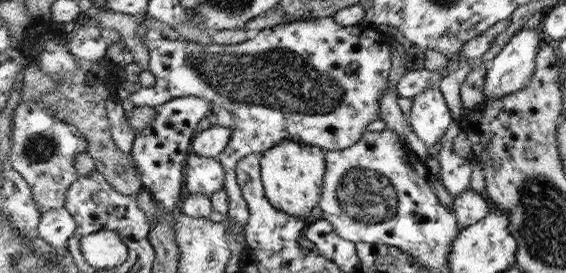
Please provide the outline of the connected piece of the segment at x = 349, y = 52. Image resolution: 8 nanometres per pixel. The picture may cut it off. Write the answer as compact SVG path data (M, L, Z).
M332 17L295 20L264 28L255 38L230 45L214 42L205 45L179 39L171 41L165 37L151 40L147 35L139 38L148 46L149 64L146 70L155 76L155 85L131 93L128 99L134 107L155 108L173 98L197 96L211 102L217 109L226 108L233 114L229 142L217 158L224 170L223 189L228 196L230 232L243 231L250 216L236 176L240 160L261 154L285 140L300 141L327 151L352 147L364 137L367 125L380 118L380 96L387 89L393 65L392 37L387 38L363 24L346 27L337 24Z

